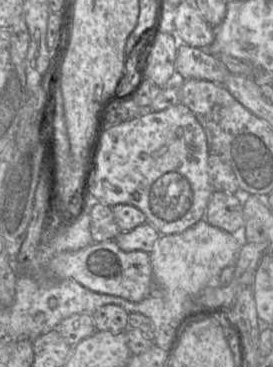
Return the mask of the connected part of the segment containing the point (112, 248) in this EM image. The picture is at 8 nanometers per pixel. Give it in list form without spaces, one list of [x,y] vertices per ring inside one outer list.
[[[115,240],[93,243],[78,251],[61,252],[48,262],[47,273],[58,279],[74,279],[94,292],[121,297],[131,302],[144,300],[153,289],[150,254],[144,251],[125,252]]]

